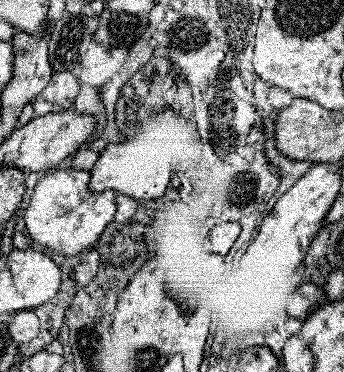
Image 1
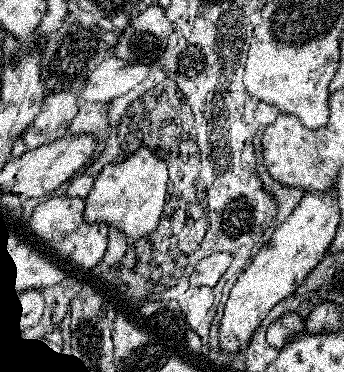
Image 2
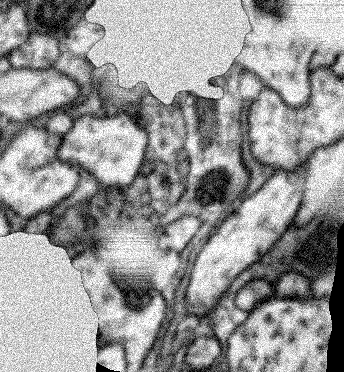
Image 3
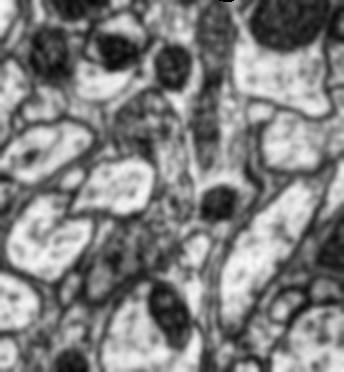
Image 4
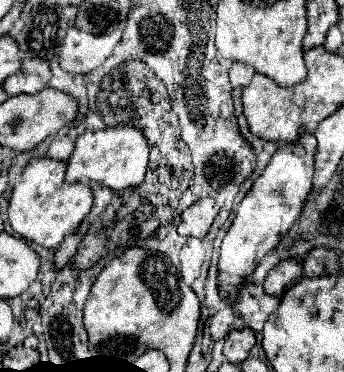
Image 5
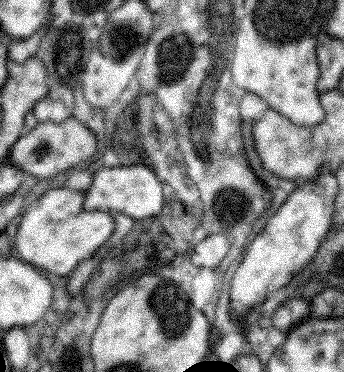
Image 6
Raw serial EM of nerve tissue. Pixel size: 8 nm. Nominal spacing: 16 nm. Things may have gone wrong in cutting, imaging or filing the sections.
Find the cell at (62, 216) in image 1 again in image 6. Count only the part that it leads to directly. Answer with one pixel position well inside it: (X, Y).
(55, 235)

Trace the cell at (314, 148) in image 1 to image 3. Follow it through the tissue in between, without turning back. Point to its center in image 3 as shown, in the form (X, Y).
(274, 136)

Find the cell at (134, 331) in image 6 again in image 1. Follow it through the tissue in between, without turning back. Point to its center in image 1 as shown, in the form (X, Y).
(162, 312)

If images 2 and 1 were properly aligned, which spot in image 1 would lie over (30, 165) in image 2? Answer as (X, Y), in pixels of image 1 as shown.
(36, 132)

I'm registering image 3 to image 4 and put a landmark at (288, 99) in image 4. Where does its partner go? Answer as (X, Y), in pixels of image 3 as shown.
(272, 75)

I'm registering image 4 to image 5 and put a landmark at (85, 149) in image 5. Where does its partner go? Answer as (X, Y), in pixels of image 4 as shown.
(96, 179)

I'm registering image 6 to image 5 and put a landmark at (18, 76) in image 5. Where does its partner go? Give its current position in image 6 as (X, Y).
(47, 102)

